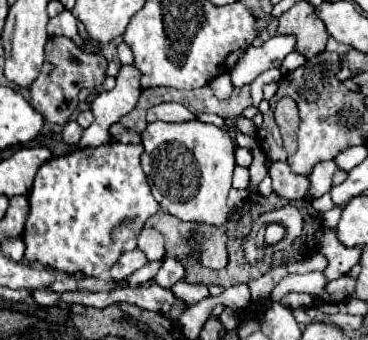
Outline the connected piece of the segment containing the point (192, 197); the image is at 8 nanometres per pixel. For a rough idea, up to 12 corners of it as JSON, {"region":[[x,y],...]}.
{"region":[[193,119],[149,123],[141,165],[161,209],[221,225],[237,145]]}

